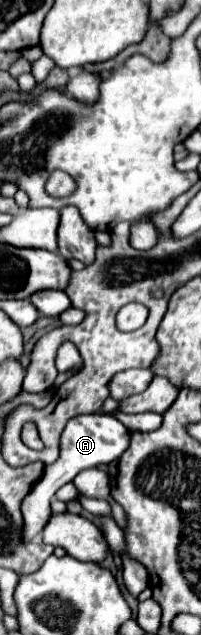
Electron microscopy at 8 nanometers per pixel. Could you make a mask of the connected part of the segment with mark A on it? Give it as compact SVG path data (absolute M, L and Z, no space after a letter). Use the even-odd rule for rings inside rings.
M106 413L72 417L72 421L68 421L60 439L60 457L52 465L44 467L42 477L36 481L32 491L22 501L22 519L24 519L22 541L24 543L32 541L44 529L44 521L48 521L48 513L52 513L50 501L64 483L72 481L84 469L92 469L96 465L108 465L116 461L128 449L128 445L130 445L130 431L114 417Z

